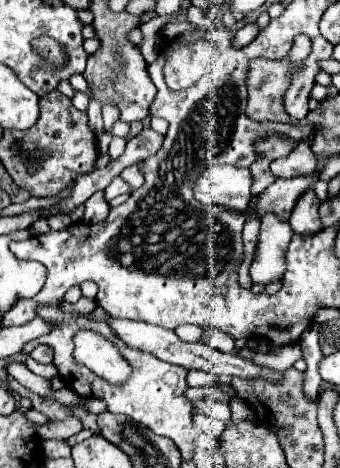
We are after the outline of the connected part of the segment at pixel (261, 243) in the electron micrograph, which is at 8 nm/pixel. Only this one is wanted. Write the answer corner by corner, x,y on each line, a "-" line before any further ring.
273,214
261,218
261,232
257,240
257,250
249,268
249,276
257,284
269,284
283,276
285,272
285,252
291,242
293,230
289,224
281,222

